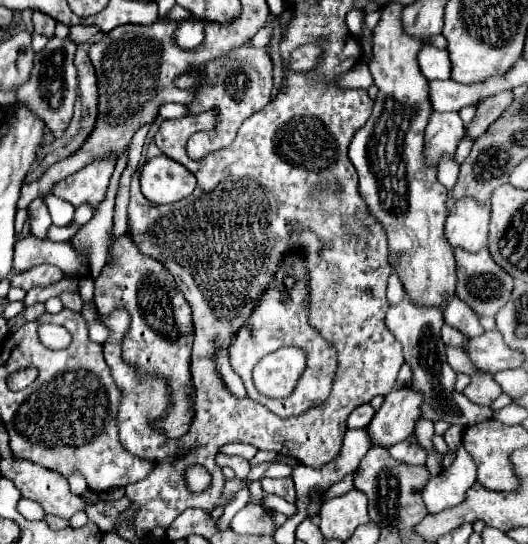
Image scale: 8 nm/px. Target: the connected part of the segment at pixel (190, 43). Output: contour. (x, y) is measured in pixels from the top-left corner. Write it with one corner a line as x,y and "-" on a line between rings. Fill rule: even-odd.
183,21
175,31
175,43
183,49
195,49
203,41
203,23
199,21

